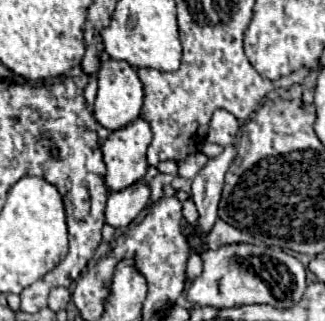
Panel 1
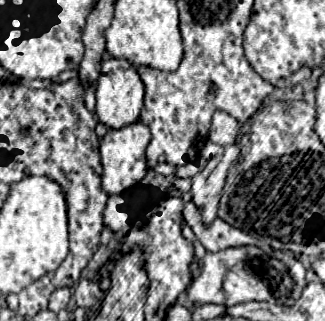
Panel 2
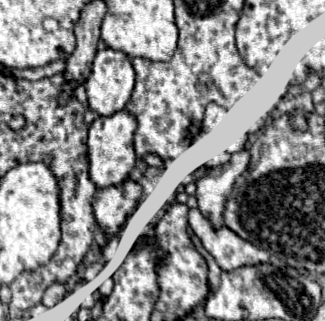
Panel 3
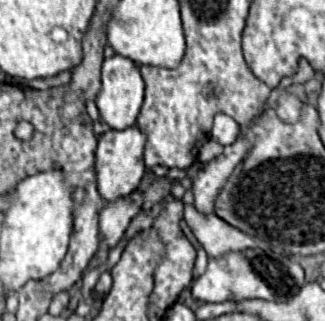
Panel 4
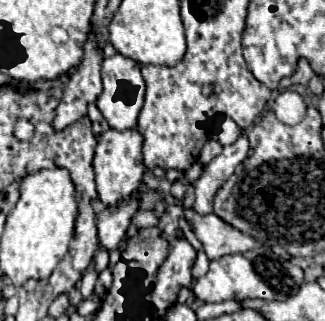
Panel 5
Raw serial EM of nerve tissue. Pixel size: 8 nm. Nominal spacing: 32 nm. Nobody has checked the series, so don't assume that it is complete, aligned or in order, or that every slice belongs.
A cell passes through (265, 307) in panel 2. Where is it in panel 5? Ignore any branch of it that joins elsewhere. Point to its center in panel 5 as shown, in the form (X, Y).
(311, 309)

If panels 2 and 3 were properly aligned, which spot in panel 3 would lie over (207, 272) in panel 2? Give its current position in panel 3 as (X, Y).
(222, 290)

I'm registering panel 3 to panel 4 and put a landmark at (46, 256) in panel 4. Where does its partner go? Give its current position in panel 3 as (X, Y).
(37, 245)

